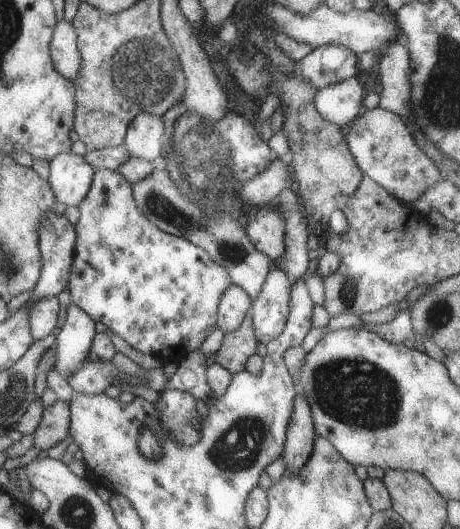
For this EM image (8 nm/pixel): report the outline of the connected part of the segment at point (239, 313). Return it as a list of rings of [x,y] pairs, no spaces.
[[[230,283],[217,306],[217,327],[224,333],[236,330],[243,316],[249,312],[251,300],[245,290]]]

